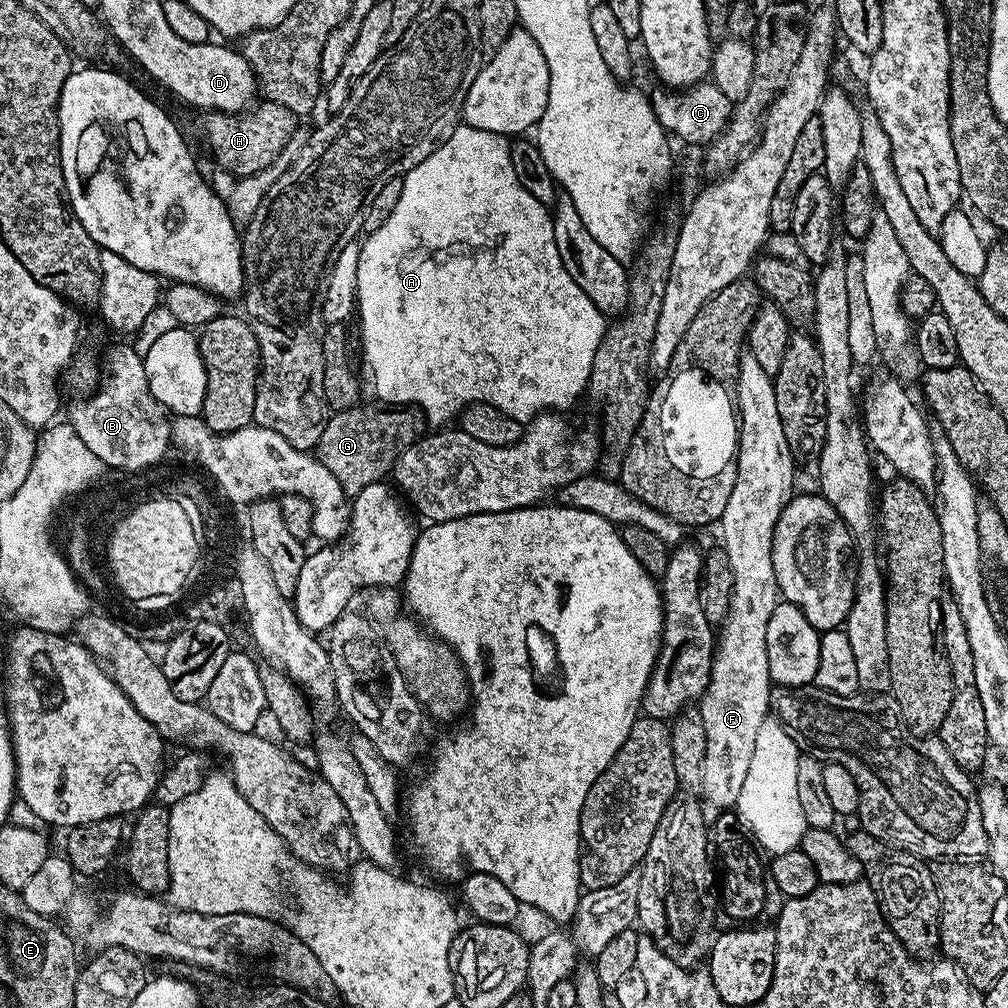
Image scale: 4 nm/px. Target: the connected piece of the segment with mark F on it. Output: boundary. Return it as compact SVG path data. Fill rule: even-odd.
M745 351L740 357L734 405L739 423L739 443L735 452L737 480L734 482L725 513L718 523L720 536L724 539L722 550L730 562L734 584L728 613L724 623L719 625L718 635L714 640L710 683L698 701L702 726L706 726L706 758L702 762L699 791L704 792L705 801L708 799L714 807L720 808L716 810L731 809L738 802L738 794L742 794L742 785L746 782L746 770L750 770L750 757L754 755L754 738L758 738L762 722L770 716L774 685L770 674L770 658L766 654L766 626L774 614L780 596L780 588L776 584L774 574L772 539L774 526L778 526L782 510L794 495L792 483L796 480L798 464L797 457L793 456L786 442L782 418L778 418L778 398L773 377L768 376L766 370L762 370L762 365L755 360L750 351Z

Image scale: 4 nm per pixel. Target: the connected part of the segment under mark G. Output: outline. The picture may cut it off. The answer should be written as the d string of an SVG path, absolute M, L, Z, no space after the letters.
M361 402L355 408L347 408L344 412L332 412L324 421L322 438L316 443L314 455L326 469L330 470L342 486L348 497L354 498L366 486L379 484L385 479L384 475L391 473L396 466L396 459L405 452L411 444L416 443L421 435L422 420L411 407L385 406L380 402Z

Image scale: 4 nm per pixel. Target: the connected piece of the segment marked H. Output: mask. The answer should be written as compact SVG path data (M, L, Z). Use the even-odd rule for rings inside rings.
M267 102L257 103L251 110L245 110L239 114L212 110L205 116L208 117L204 120L204 144L212 151L213 158L226 171L233 172L233 177L236 178L258 174L262 170L273 167L277 163L276 159L279 158L280 151L287 146L288 139L291 138L292 131L295 130L296 123L298 123L298 117L286 107Z

